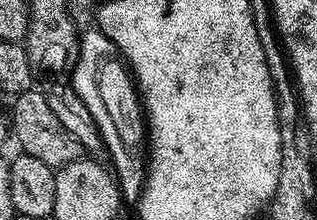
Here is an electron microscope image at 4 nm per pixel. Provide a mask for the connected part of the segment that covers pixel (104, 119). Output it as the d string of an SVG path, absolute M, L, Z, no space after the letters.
M91 25L88 31L84 30L79 36L79 56L75 62L75 68L71 74L71 87L77 93L77 97L81 97L81 101L85 101L85 109L89 109L89 113L93 117L93 121L99 130L99 136L103 142L103 151L105 155L111 158L110 166L113 168L114 174L117 176L117 182L120 192L124 196L132 195L132 197L140 194L145 178L145 167L141 162L138 163L134 159L132 148L125 145L121 141L120 134L117 133L116 125L112 120L112 115L108 114L108 109L104 106L104 100L100 96L98 89L98 71L104 62L112 58L113 48L109 37L105 37L105 33L99 30L98 26Z

